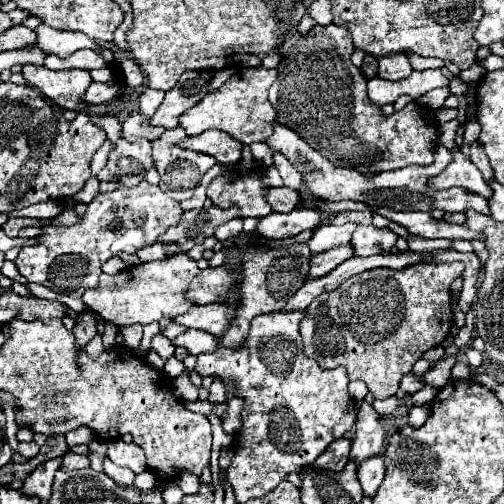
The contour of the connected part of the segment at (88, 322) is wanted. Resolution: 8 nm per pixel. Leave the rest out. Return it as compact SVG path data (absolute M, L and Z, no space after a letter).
M80 315L80 319L74 325L74 335L76 335L76 345L80 347L80 351L84 351L84 347L88 345L88 341L96 335L96 321L90 315Z

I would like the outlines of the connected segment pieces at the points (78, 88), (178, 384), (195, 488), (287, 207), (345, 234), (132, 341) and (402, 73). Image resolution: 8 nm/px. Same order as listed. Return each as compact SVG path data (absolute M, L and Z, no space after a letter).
M24 65L22 69L28 85L42 91L44 97L52 99L56 105L70 111L90 113L90 105L82 101L86 89L92 83L90 71L84 69L68 69L68 71L50 71L46 67Z
M184 371L180 377L176 377L172 381L172 389L174 389L176 399L180 399L180 401L196 401L198 399L198 387L190 381L188 371Z
M184 472L180 477L175 479L175 483L182 489L185 494L198 493L200 487L200 480L194 474Z
M268 187L266 199L268 199L270 207L278 213L290 213L300 203L300 195L288 187Z
M346 223L346 225L342 225L342 227L322 225L322 227L318 227L318 229L314 231L314 235L310 237L308 247L310 247L312 255L318 255L318 253L324 253L324 251L328 251L328 249L332 249L332 247L348 245L354 229L356 229L354 223Z
M139 323L121 327L119 331L122 333L122 336L124 337L125 345L134 350L138 345L140 344L140 341L143 336L143 326Z
M392 55L392 57L384 57L380 59L380 77L382 79L390 79L390 81L400 81L410 77L412 67L406 55Z

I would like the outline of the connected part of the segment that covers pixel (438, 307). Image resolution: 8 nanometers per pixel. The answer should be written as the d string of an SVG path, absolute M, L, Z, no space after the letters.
M416 263L416 267L406 267L406 269L376 267L376 269L368 269L368 271L360 273L360 275L354 275L354 277L346 279L338 289L326 291L326 293L322 293L320 297L316 297L316 299L308 305L308 309L304 311L304 319L302 319L302 323L300 323L300 335L302 335L302 341L304 341L304 355L308 355L310 359L314 359L322 369L332 369L332 367L338 367L338 365L346 367L350 381L356 381L356 379L364 381L364 383L368 385L368 389L370 389L370 393L372 393L376 399L386 399L386 397L394 395L394 393L398 391L400 379L402 379L406 373L410 373L412 365L422 357L422 353L424 353L426 349L432 349L432 347L440 345L440 343L446 339L446 335L450 333L450 329L452 329L452 325L454 325L454 321L452 321L452 311L450 311L450 285L452 285L452 281L454 281L458 275L462 275L462 271L464 271L464 263L446 263L446 265Z

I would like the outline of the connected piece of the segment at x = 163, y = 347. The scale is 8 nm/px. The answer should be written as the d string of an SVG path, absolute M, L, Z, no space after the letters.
M163 334L154 336L151 340L151 348L162 357L166 362L170 357L174 355L175 346L171 344L171 340L165 337Z

